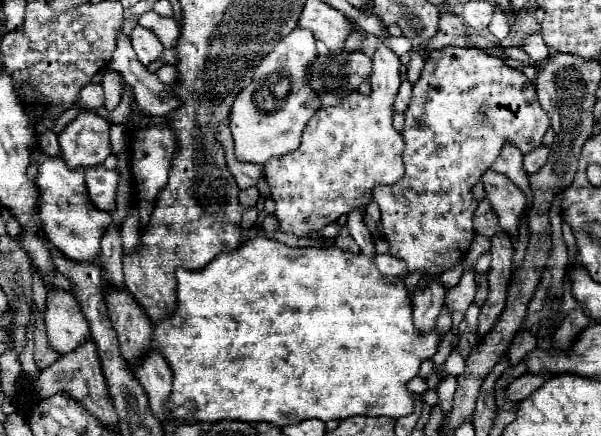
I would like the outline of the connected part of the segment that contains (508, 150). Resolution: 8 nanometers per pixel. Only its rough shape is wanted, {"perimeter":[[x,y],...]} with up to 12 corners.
{"perimeter":[[510,143],[490,167],[514,181],[530,197],[522,153]]}

